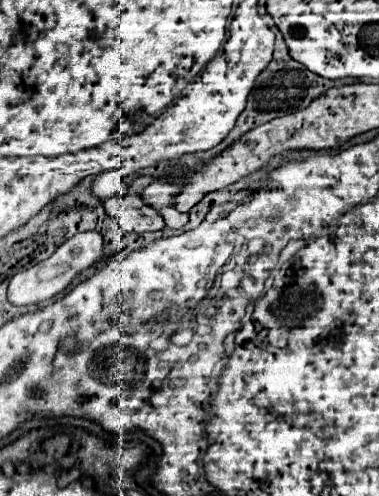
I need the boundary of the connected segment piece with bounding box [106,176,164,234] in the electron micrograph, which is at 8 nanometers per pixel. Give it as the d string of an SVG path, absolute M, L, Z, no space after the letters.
M150 176L138 178L132 184L132 196L120 196L120 198L108 198L106 200L106 210L116 216L120 222L120 228L124 232L154 232L164 228L164 218L160 212L152 206L148 206L142 198L138 198L140 188L150 184Z

